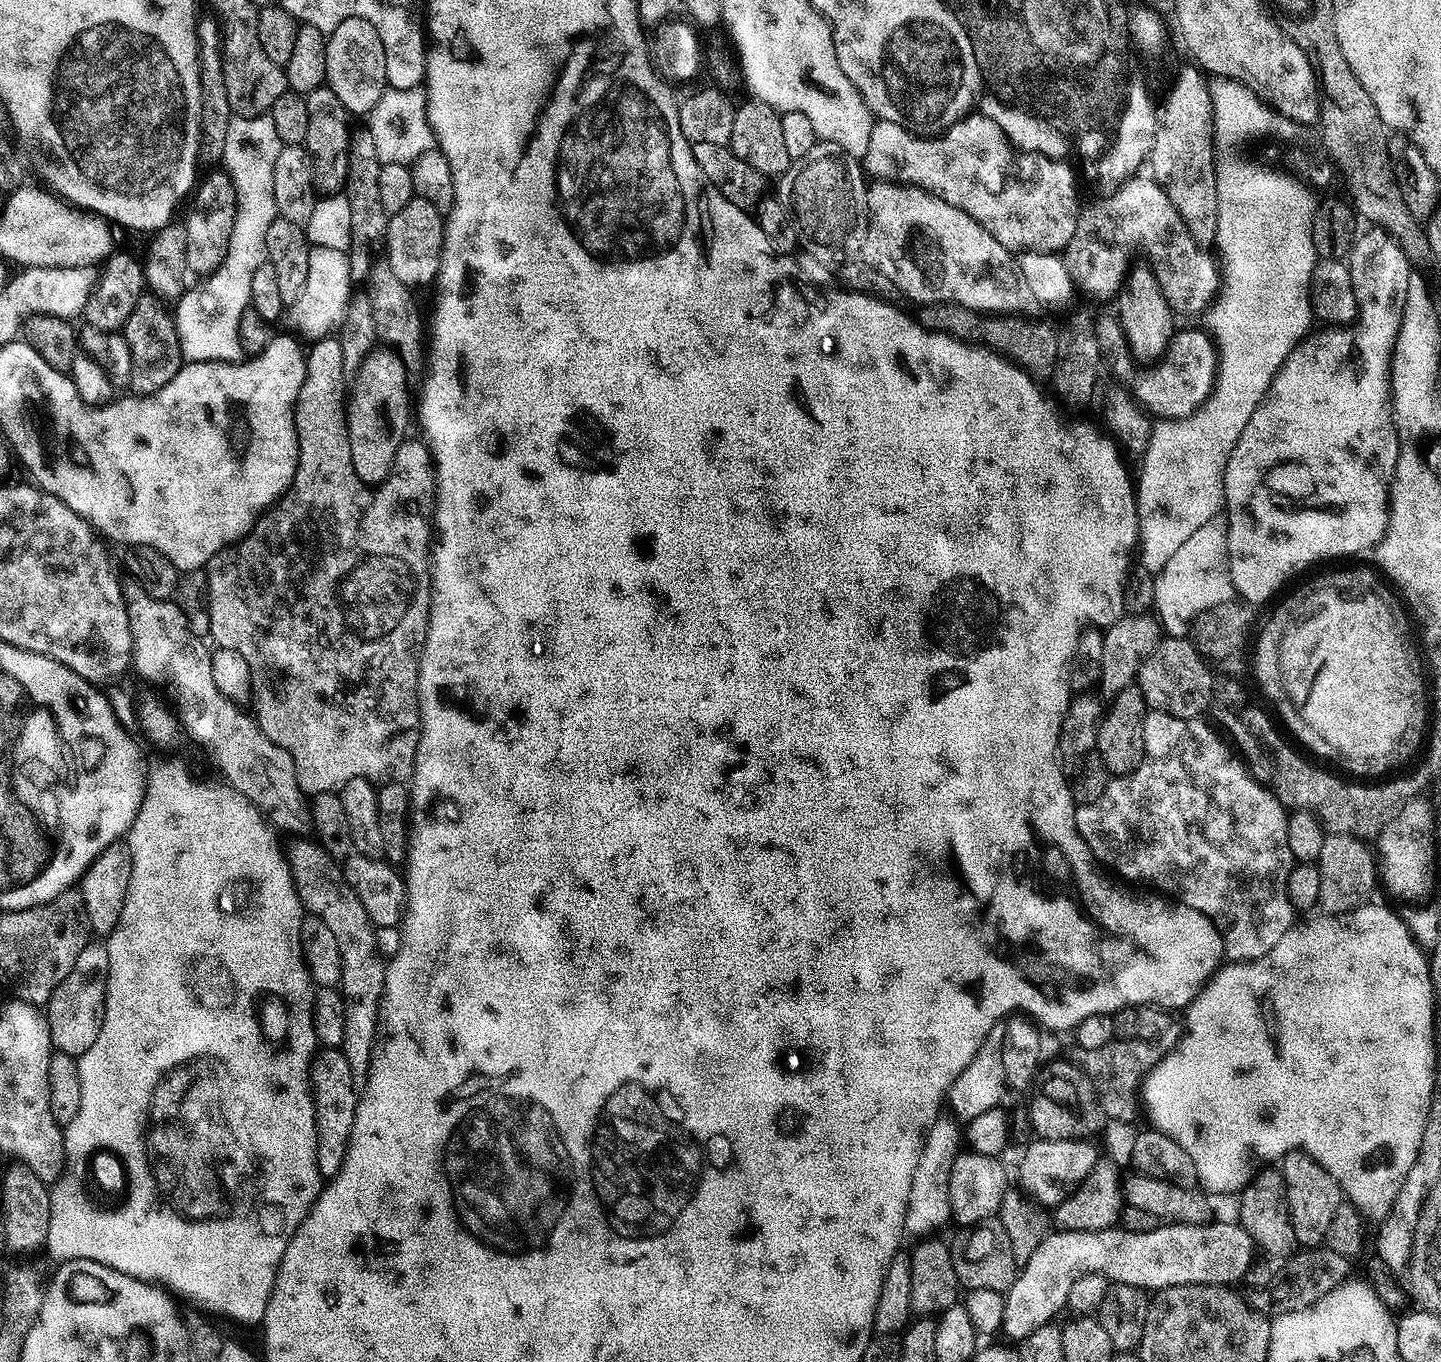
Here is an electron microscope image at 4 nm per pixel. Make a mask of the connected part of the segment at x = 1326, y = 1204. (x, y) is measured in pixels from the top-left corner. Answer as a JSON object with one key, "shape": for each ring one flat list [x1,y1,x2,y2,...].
{"shape":[[1287,1152,1282,1158,1282,1171,1284,1197,1288,1203,1288,1220,1294,1226,1296,1243,1305,1249,1315,1249,1323,1245,1324,1235,1330,1226,1334,1210,1338,1210,1342,1202,1338,1182,1334,1182,1331,1174,1305,1152]]}

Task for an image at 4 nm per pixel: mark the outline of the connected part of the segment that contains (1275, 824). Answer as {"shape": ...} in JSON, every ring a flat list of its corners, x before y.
{"shape":[[1149,711,1148,717,1144,719,1144,760,1138,766,1138,770,1125,776,1109,779,1106,790,1102,794,1102,798,1098,798,1098,802,1079,805,1076,809,1076,829,1078,834,1082,834,1086,846,1092,851,1092,855,1096,857,1097,861,1111,869,1117,877,1128,882,1145,880,1146,883,1156,887,1153,889,1157,893,1168,898,1175,898,1179,903,1206,914,1206,918,1210,918,1210,922,1214,922,1214,926,1222,938,1224,954,1229,961,1257,960,1260,956,1265,956,1274,946,1274,942,1278,942,1278,938,1282,938,1282,934,1286,934,1286,930,1290,930,1294,923,1294,917,1292,917,1294,909,1286,890,1288,875,1294,863,1290,845,1287,842,1289,813,1269,788,1264,787,1235,755,1232,757,1228,753,1229,745,1227,743,1224,745,1208,728,1192,729,1192,727,1193,725,1189,721,1182,718,1174,718,1165,712]]}

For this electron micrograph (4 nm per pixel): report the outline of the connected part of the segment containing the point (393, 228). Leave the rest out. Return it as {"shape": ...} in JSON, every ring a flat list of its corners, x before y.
{"shape":[[416,196,398,214,388,217,388,229,382,241,382,247,388,251,386,262,394,270,394,278,407,288,419,290,423,284,431,285,440,269,440,255,444,245,444,222,446,216,434,202]]}

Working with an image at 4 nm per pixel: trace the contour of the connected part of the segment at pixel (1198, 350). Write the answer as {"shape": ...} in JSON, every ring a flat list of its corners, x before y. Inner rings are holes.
{"shape":[[1192,328,1189,332,1173,335,1172,340,1168,343,1168,350,1163,357,1155,361,1153,372,1144,372,1136,380,1136,388,1134,387,1134,395,1145,409,1152,408,1151,415,1161,420,1185,420,1187,416,1191,416,1201,404,1204,403,1209,394,1212,392,1214,377,1216,375,1217,362,1216,349,1214,341,1207,331]]}

